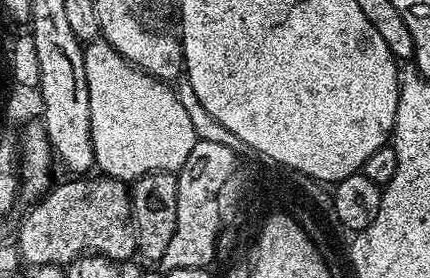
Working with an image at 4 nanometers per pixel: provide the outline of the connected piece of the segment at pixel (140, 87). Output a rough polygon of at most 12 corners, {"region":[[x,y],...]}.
{"region":[[86,43],[98,173],[178,172],[197,141],[168,83]]}

